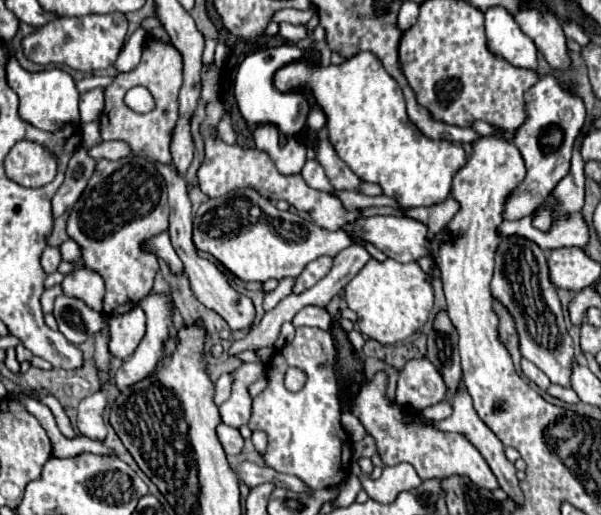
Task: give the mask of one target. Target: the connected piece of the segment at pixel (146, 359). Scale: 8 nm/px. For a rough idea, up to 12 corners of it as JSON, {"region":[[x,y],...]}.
{"region":[[147,295],[147,333],[115,373],[117,389],[153,373],[169,339],[171,301]]}

